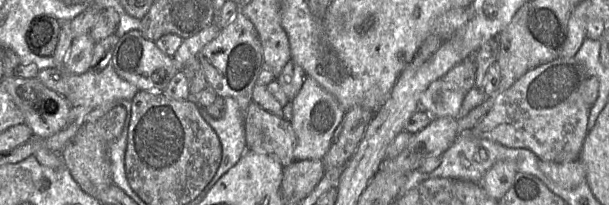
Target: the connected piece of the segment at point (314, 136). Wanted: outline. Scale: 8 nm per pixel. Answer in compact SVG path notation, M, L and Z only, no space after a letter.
M310 76L305 77L302 87L292 103L293 114L290 122L296 135L294 161L322 160L330 147L333 134L340 124L345 110L331 93L322 88Z

